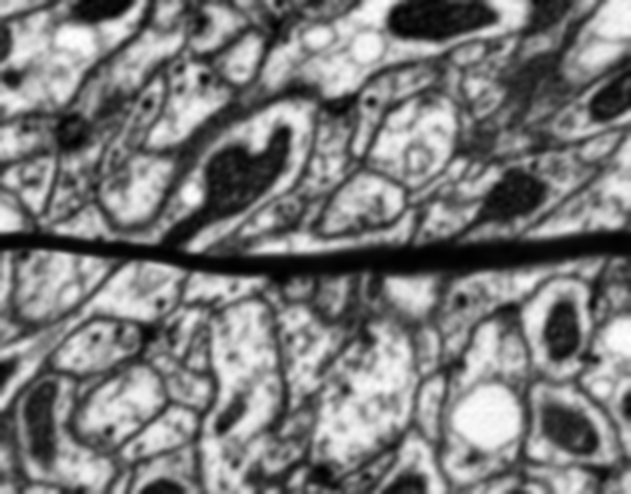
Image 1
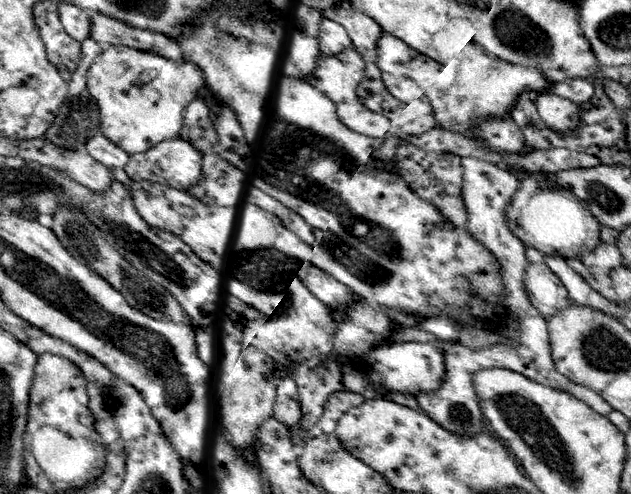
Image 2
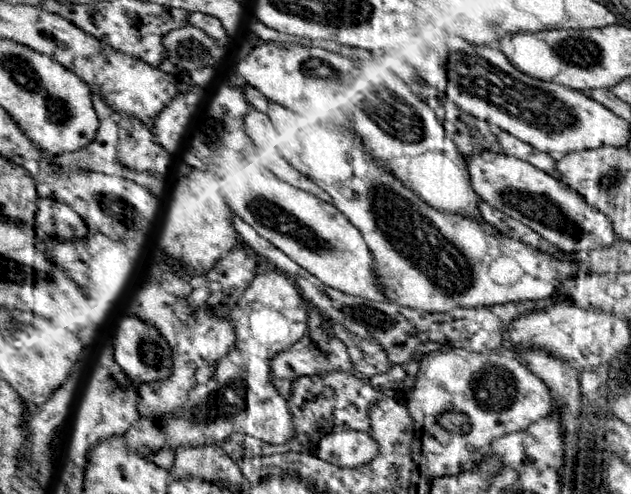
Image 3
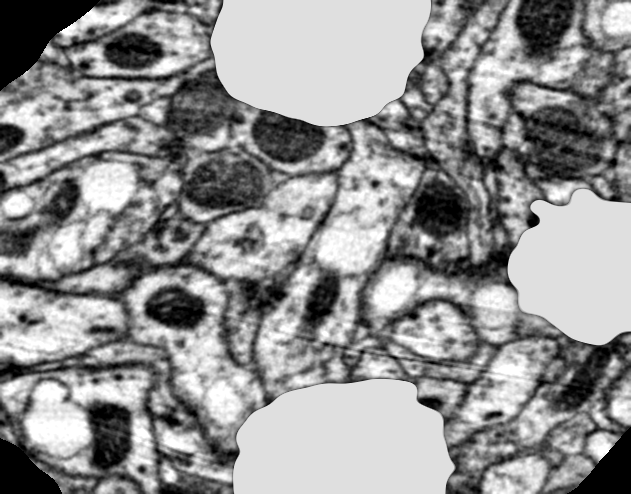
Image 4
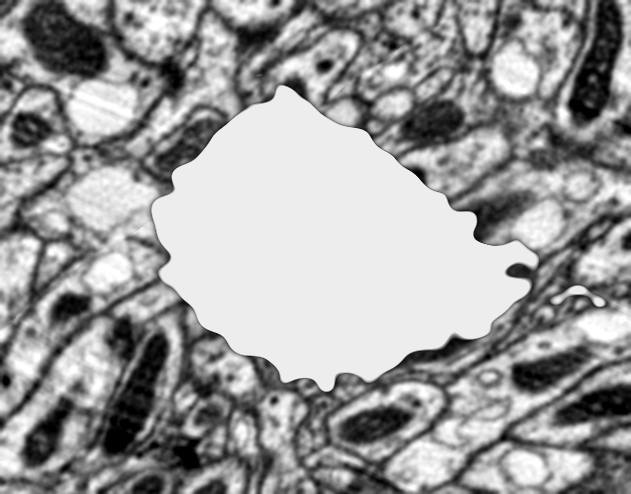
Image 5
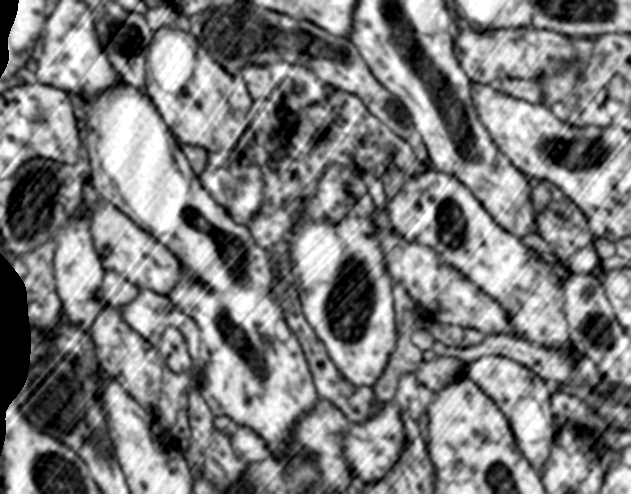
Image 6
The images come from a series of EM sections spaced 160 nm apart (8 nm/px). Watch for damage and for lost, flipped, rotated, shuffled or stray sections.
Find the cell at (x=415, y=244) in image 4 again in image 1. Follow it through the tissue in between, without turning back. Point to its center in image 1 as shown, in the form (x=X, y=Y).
(x=382, y=92)

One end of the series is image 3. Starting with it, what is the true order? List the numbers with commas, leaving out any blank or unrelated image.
3, 5, 1, 2, 6, 4

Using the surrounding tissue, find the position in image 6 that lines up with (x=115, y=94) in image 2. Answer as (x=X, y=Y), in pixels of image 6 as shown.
(x=197, y=59)

